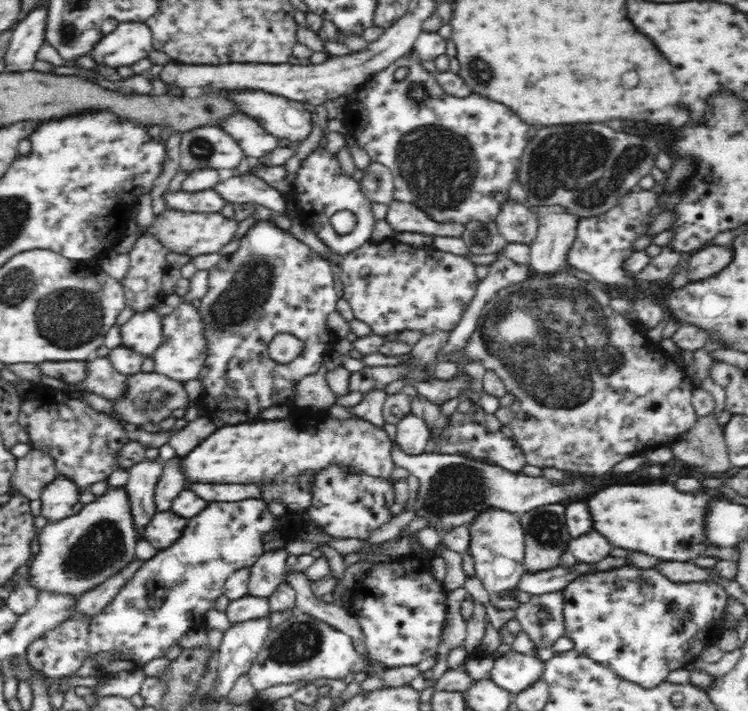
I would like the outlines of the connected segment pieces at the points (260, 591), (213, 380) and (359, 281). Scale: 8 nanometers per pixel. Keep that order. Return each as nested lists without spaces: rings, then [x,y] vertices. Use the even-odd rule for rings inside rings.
[[[283,549],[265,552],[252,566],[246,595],[268,598],[276,586],[286,578],[289,567],[285,564],[288,556]]]
[[[270,219],[256,220],[249,228],[247,234],[242,238],[239,248],[235,252],[222,255],[220,260],[208,270],[208,290],[202,298],[194,302],[197,313],[201,318],[201,335],[205,342],[205,361],[198,373],[197,379],[200,380],[202,386],[204,386],[204,392],[200,396],[199,402],[206,408],[209,416],[218,420],[218,422],[234,425],[248,423],[249,421],[262,421],[262,414],[264,414],[270,406],[292,404],[293,399],[296,398],[296,394],[298,394],[298,382],[304,380],[306,376],[310,376],[314,374],[314,372],[320,370],[324,352],[330,352],[330,344],[334,342],[334,338],[338,338],[334,330],[328,330],[327,323],[328,313],[333,308],[336,308],[336,296],[338,296],[338,292],[336,292],[336,288],[334,288],[334,277],[330,265],[328,265],[328,261],[314,256],[312,253],[313,252],[304,242],[300,242],[300,240],[297,240],[290,233],[280,229],[280,227],[273,221],[270,221]],[[281,332],[292,333],[305,342],[304,350],[302,350],[294,360],[287,363],[280,363],[269,356],[270,342],[272,342],[276,334]]]
[[[393,238],[382,239],[380,242],[369,239],[345,254],[340,266],[343,299],[350,306],[354,318],[366,322],[372,332],[380,336],[403,330],[413,330],[422,335],[450,333],[460,322],[478,283],[476,265],[466,257],[439,250],[432,244],[404,244]]]

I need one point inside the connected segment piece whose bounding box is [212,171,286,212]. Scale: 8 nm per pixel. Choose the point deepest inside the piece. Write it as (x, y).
(244, 188)

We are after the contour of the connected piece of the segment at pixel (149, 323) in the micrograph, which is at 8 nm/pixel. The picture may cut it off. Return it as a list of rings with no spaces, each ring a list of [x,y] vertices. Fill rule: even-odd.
[[[150,308],[135,313],[118,327],[122,346],[150,357],[161,341],[162,316]]]

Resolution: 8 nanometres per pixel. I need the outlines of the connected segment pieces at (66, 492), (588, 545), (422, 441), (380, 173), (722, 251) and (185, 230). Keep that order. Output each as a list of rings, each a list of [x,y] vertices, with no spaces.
[[[58,476],[40,496],[40,516],[48,523],[66,518],[72,506],[79,501],[78,489],[70,479]]]
[[[593,528],[582,532],[578,536],[566,540],[566,546],[570,547],[576,559],[582,561],[600,561],[610,555],[612,543],[608,539],[596,532]]]
[[[410,414],[396,426],[396,443],[404,453],[417,455],[425,452],[431,432],[428,423],[422,417]]]
[[[371,162],[360,178],[362,191],[371,201],[387,202],[393,196],[393,176],[390,169],[379,162]]]
[[[729,245],[706,246],[689,254],[686,264],[688,283],[706,280],[719,273],[731,261],[732,249]]]
[[[166,209],[160,216],[155,217],[153,224],[148,227],[154,230],[157,238],[162,240],[170,250],[182,254],[211,253],[220,251],[220,249],[230,243],[240,228],[240,220],[234,216],[226,216],[222,209],[211,211],[181,211]]]

